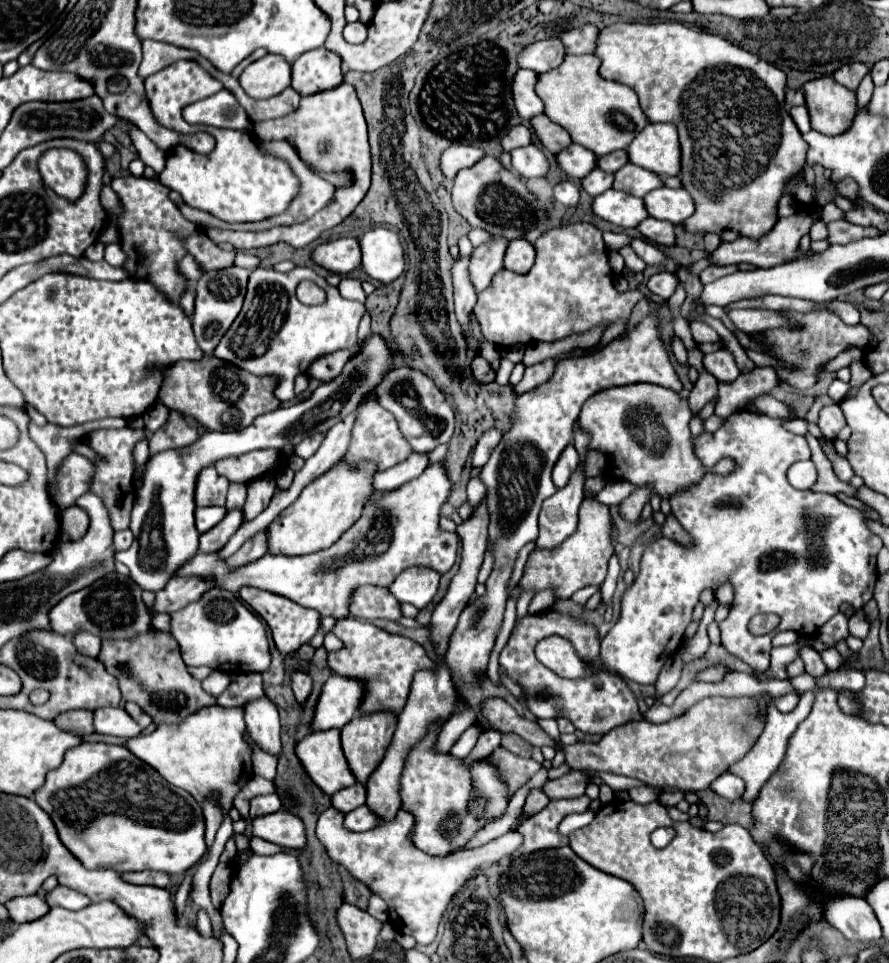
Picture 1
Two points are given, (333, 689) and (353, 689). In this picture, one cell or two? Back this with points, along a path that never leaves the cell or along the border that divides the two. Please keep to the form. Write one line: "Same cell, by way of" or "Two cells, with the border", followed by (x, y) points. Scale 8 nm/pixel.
Same cell, by way of (338, 685)

